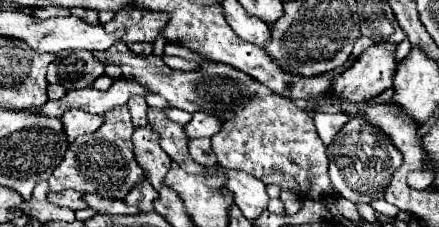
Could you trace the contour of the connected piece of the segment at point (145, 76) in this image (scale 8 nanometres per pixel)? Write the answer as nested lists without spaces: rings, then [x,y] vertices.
[[[124,42],[104,52],[94,52],[104,64],[122,68],[122,78],[134,78],[148,90],[160,94],[170,106],[186,112],[210,112],[222,118],[220,134],[212,138],[212,150],[220,166],[230,166],[252,174],[264,184],[278,184],[280,190],[318,202],[336,202],[340,198],[328,178],[328,154],[324,142],[314,130],[312,116],[298,108],[290,98],[272,92],[262,82],[250,78],[230,64],[200,60],[200,68],[192,72],[166,66],[160,56],[140,56],[130,52]]]

